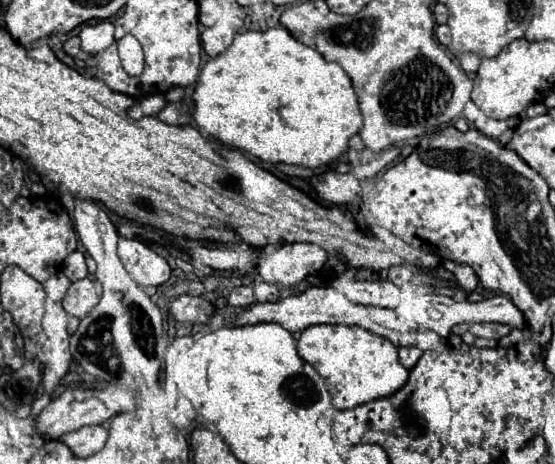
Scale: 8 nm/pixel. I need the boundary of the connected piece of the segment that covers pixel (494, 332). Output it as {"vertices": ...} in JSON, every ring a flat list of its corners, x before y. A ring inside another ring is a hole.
{"vertices":[[472,323,470,333,474,337,486,337,486,339,500,339,510,333,508,325,502,323]]}

